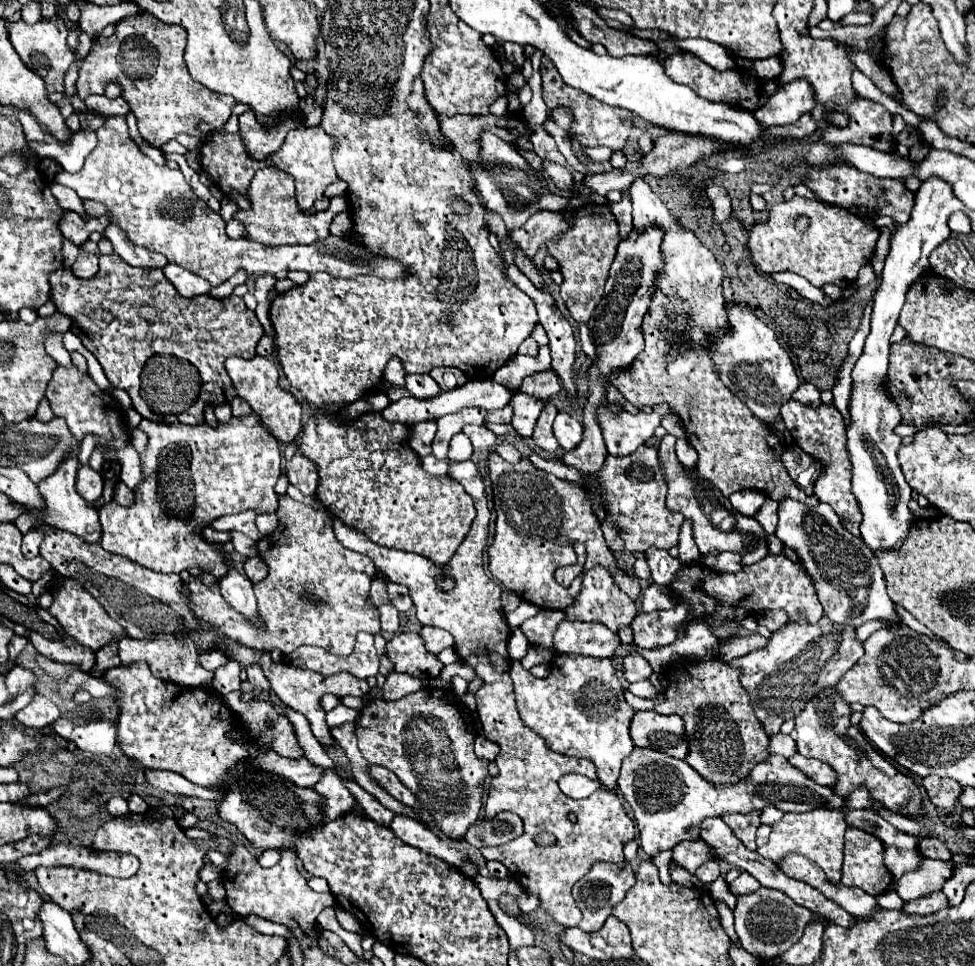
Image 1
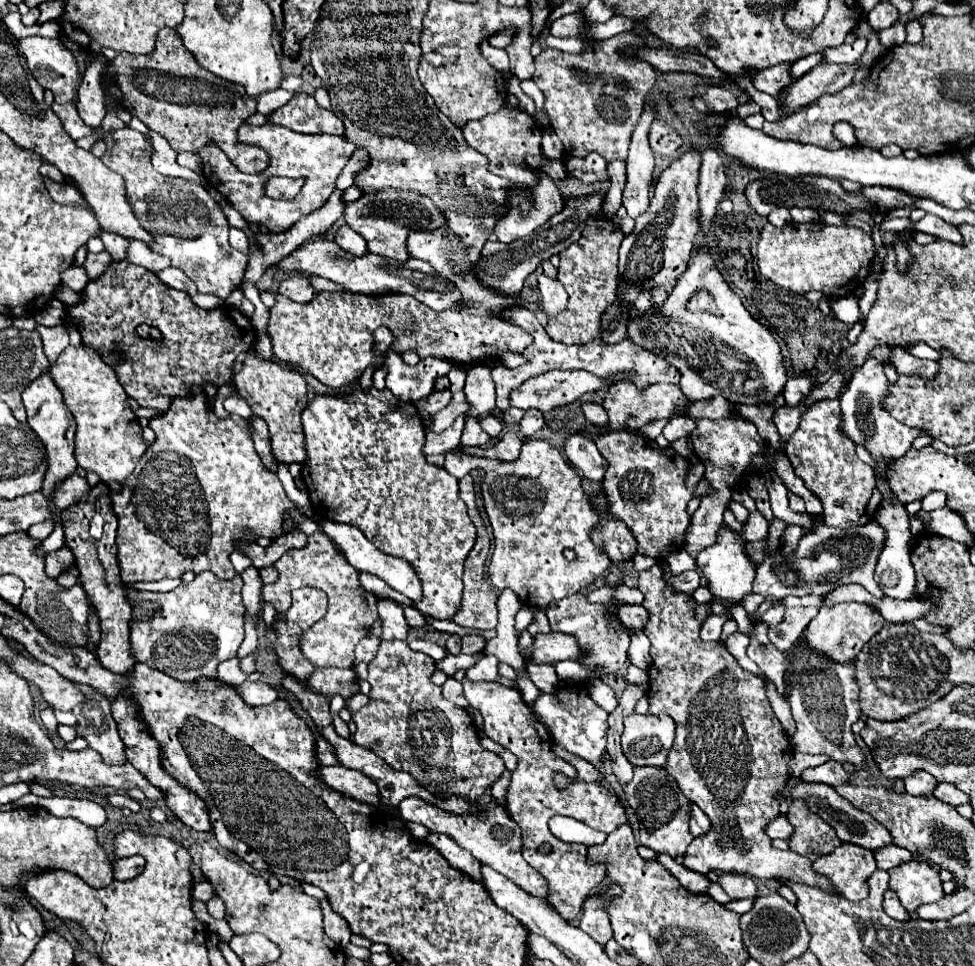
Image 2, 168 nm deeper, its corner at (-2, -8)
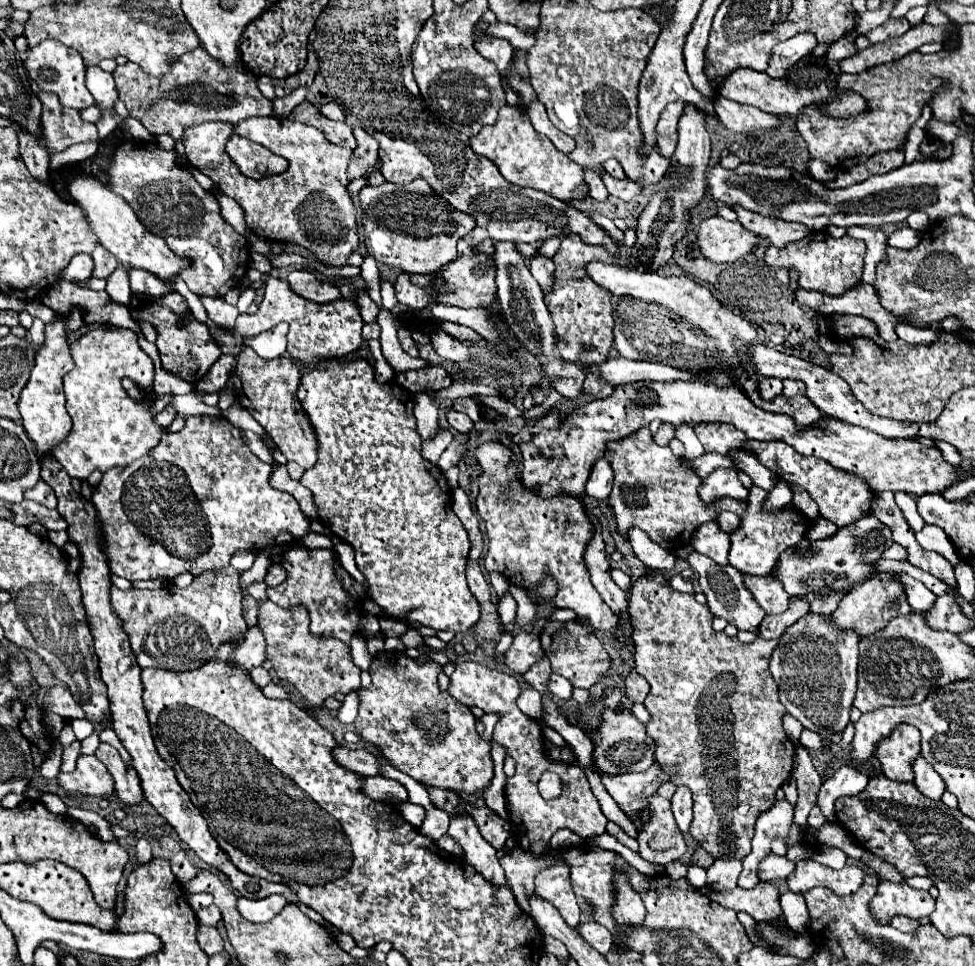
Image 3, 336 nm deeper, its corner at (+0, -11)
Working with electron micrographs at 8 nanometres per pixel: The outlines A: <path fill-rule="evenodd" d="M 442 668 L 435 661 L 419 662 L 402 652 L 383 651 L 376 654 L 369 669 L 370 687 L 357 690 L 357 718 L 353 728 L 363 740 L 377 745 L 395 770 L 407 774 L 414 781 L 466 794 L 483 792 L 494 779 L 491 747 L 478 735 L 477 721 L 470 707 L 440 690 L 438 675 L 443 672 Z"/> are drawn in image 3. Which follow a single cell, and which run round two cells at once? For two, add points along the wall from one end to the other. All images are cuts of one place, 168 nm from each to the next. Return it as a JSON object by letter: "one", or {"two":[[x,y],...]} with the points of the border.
{"A":"one"}

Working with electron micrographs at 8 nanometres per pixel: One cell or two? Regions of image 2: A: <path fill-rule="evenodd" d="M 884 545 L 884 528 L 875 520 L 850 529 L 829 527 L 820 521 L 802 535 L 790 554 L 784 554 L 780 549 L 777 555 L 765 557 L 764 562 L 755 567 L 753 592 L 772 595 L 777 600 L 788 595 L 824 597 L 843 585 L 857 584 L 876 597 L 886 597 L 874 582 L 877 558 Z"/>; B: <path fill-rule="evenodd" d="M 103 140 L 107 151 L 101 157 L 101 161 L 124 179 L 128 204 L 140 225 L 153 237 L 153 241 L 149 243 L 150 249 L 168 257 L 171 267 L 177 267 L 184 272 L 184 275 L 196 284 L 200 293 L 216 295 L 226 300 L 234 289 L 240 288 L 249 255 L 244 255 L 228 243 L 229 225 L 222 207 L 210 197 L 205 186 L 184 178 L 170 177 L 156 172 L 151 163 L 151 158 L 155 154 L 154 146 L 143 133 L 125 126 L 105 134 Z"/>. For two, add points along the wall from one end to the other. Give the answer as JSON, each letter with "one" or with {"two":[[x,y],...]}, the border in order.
{"A":"one","B":"one"}

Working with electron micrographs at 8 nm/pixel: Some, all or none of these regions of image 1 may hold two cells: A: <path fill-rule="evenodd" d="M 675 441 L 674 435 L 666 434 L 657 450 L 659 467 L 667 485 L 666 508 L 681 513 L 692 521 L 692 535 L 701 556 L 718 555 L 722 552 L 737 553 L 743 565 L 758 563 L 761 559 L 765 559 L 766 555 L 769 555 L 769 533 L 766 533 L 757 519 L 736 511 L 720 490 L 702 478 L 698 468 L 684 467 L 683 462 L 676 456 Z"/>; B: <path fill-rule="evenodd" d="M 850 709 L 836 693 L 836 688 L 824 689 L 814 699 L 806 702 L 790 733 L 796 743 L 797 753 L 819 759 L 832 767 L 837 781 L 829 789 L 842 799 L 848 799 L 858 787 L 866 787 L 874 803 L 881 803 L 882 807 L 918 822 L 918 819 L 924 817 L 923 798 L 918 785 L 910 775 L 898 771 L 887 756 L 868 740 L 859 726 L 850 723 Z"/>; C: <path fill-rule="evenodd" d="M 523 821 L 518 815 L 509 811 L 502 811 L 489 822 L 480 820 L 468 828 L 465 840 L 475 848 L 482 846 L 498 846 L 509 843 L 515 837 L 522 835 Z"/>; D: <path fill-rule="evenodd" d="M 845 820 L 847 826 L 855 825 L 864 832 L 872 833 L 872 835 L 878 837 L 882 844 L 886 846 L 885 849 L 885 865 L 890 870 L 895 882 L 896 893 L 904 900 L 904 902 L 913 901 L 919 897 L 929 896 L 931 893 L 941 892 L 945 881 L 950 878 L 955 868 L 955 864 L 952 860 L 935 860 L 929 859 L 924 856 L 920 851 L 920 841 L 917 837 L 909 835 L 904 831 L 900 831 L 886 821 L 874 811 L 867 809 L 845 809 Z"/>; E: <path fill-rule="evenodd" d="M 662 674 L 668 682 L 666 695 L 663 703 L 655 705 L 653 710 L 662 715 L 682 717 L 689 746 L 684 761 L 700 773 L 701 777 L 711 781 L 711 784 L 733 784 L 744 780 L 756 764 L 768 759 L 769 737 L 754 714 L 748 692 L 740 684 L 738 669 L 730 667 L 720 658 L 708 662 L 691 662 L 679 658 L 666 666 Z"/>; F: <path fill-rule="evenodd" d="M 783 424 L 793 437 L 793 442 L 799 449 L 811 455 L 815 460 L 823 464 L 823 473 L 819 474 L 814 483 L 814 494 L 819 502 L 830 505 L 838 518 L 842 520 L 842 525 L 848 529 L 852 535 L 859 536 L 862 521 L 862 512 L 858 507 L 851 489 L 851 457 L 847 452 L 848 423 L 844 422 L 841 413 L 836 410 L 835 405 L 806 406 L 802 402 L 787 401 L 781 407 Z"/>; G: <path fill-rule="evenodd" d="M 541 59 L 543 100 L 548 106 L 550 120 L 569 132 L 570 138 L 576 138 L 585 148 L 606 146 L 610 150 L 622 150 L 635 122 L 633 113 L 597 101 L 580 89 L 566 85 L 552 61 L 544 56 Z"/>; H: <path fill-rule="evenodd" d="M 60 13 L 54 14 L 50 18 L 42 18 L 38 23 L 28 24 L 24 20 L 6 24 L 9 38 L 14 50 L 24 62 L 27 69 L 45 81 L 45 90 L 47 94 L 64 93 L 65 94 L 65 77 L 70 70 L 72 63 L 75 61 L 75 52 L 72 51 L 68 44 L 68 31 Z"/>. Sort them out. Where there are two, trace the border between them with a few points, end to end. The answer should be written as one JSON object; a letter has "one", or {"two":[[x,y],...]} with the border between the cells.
{"A":"one","B":"one","C":"one","D":{"two":[[927,859],[917,869],[906,872],[895,880]]},"E":"one","F":"one","G":{"two":[[549,110],[564,106],[573,115],[569,131]]},"H":"one"}

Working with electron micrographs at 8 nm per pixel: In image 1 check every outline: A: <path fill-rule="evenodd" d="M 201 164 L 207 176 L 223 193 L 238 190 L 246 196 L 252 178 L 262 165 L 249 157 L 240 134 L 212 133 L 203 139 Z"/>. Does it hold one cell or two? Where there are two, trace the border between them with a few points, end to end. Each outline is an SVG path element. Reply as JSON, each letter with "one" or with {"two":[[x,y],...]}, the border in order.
{"A":"one"}

